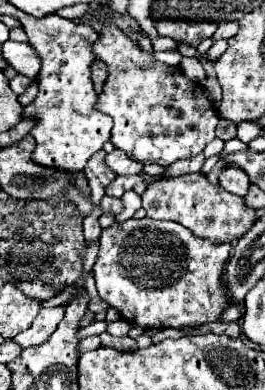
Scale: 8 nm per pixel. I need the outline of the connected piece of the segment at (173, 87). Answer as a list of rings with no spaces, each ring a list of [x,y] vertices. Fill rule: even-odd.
[[[112,23],[102,29],[94,53],[110,69],[96,109],[114,119],[110,141],[118,149],[126,151],[136,161],[166,167],[178,159],[196,157],[214,139],[220,117],[204,95],[204,89],[186,79],[180,67],[156,63],[152,53],[144,53]]]

